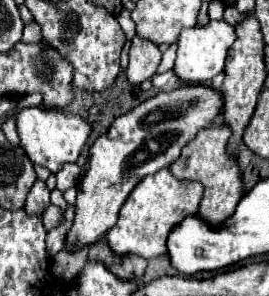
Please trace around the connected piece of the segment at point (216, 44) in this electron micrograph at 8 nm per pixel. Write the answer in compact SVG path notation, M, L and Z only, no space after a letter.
M220 19L220 21L210 21L204 27L192 27L192 29L182 29L180 37L178 37L178 55L176 55L176 63L174 63L174 71L182 81L188 83L202 83L208 85L214 75L218 75L224 69L224 61L226 61L226 53L232 47L236 39L234 27Z

